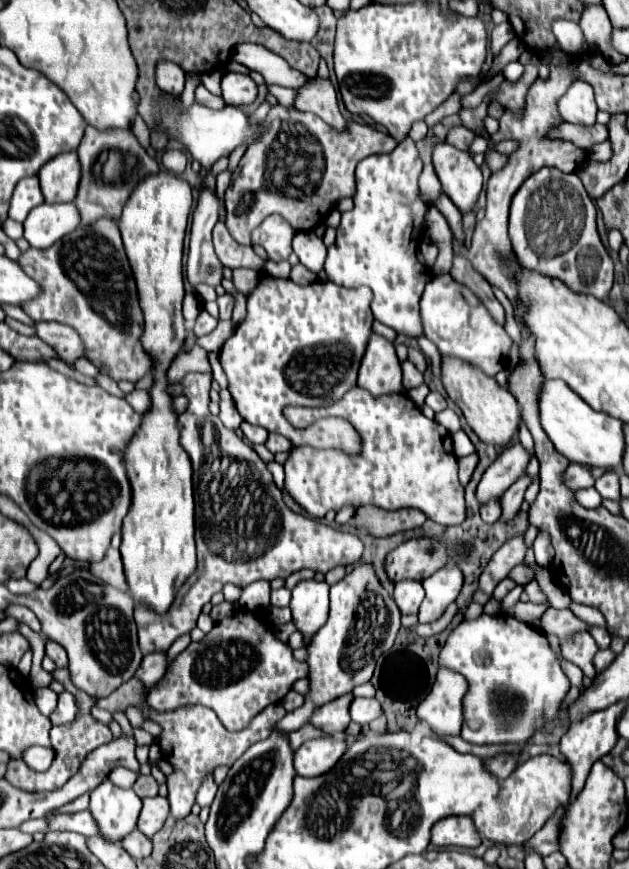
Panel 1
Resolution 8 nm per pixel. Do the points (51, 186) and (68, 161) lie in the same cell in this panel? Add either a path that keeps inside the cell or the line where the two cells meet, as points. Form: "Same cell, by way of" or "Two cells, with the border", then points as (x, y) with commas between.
Same cell, by way of (48, 172)

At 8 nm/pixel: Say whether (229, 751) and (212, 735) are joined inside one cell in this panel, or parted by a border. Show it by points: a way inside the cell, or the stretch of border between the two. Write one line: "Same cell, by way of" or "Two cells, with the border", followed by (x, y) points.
Same cell, by way of (223, 740)

